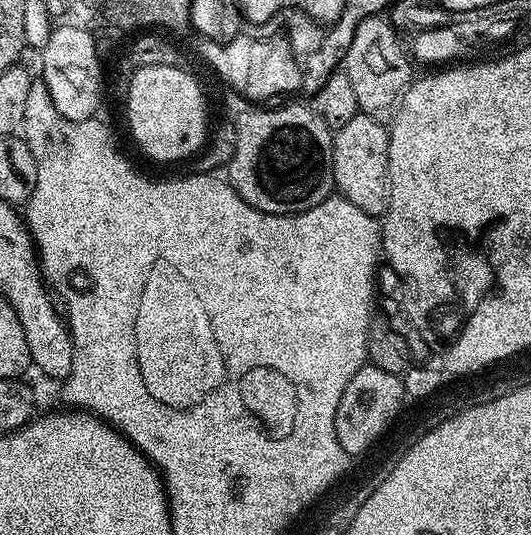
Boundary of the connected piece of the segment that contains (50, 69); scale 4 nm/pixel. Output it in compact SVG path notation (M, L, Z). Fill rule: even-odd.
M63 23L51 28L50 38L40 49L42 73L40 79L46 85L50 101L61 117L69 121L88 121L98 109L98 96L102 93L102 69L98 66L100 52L92 50L87 33L78 26Z

